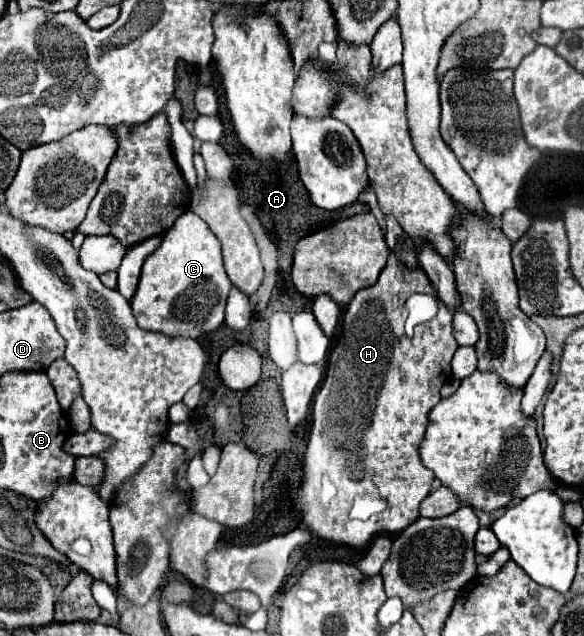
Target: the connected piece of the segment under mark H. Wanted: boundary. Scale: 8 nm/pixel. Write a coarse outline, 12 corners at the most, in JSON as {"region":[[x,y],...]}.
{"region":[[393,254],[343,316],[295,506],[365,548],[419,518],[459,344]]}

